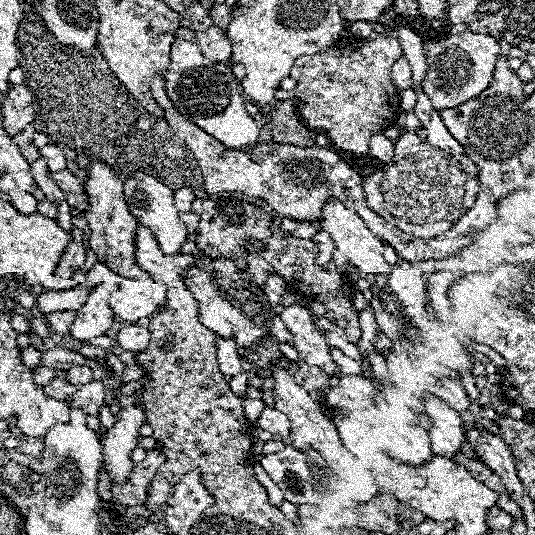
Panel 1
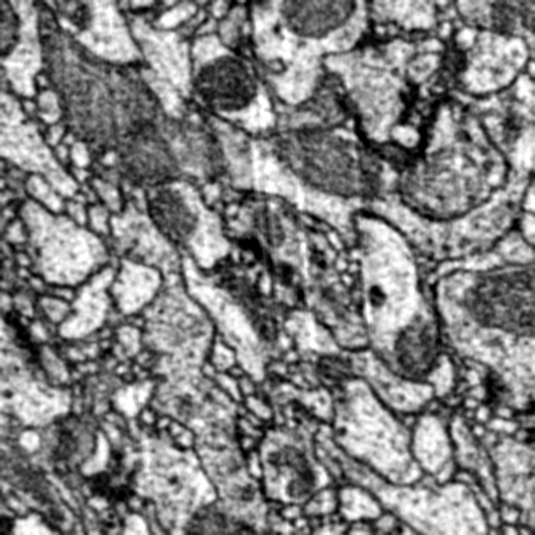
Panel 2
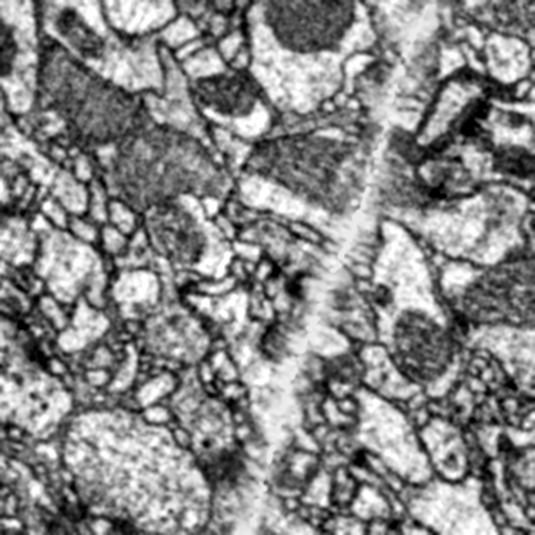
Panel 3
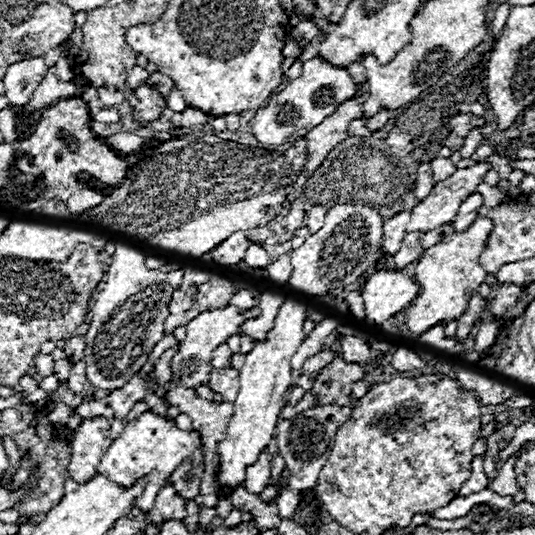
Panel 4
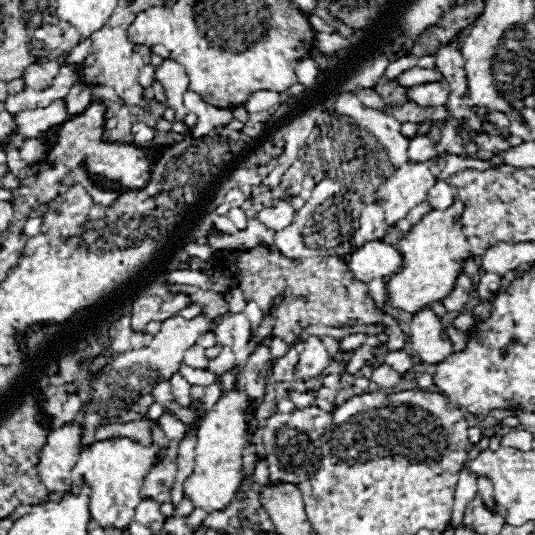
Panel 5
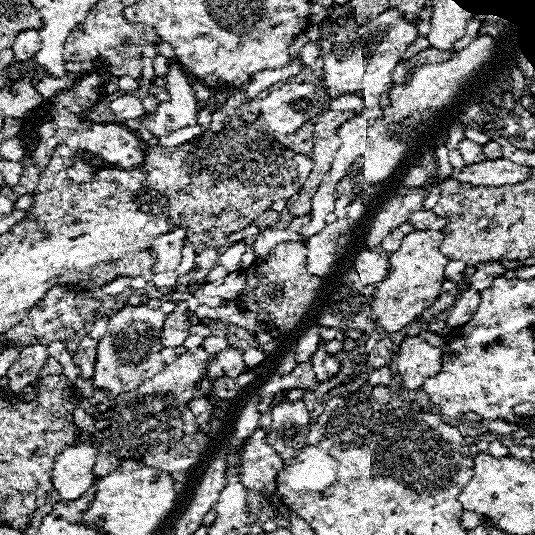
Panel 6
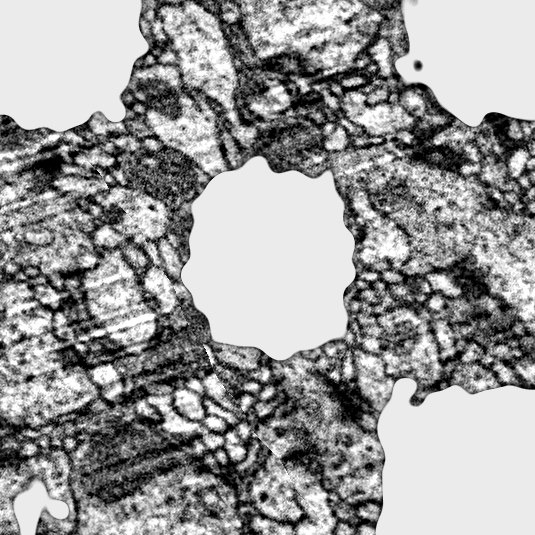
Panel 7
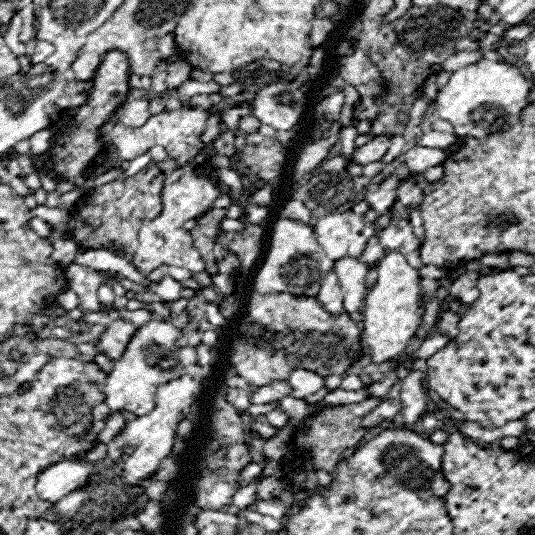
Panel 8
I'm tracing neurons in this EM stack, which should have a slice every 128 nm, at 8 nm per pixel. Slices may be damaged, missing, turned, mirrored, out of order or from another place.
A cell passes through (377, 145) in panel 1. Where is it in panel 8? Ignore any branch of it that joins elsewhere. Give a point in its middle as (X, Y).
(134, 114)

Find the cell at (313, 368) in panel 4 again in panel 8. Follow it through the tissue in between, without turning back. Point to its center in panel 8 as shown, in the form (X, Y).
(303, 382)

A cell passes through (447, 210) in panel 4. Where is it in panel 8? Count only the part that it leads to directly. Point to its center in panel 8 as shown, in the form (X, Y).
(343, 234)

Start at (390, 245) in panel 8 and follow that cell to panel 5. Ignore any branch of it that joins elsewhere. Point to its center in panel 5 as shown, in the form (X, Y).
(441, 195)

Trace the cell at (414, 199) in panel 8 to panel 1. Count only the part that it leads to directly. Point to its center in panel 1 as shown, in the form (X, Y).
(56, 162)

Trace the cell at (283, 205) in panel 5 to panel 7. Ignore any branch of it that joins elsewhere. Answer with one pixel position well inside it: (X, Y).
(184, 124)

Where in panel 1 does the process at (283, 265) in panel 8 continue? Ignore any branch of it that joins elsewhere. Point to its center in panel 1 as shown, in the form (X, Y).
(153, 203)

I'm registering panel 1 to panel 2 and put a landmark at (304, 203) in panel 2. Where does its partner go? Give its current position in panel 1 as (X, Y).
(283, 211)

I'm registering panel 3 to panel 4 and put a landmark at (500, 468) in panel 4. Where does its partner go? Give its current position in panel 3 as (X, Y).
(36, 495)

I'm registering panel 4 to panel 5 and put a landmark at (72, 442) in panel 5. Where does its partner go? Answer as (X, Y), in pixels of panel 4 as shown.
(93, 445)

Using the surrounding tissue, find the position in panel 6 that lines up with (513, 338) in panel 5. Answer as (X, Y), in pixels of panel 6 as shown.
(502, 346)

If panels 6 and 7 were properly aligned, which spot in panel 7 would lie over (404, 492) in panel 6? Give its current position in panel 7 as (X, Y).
(129, 494)

